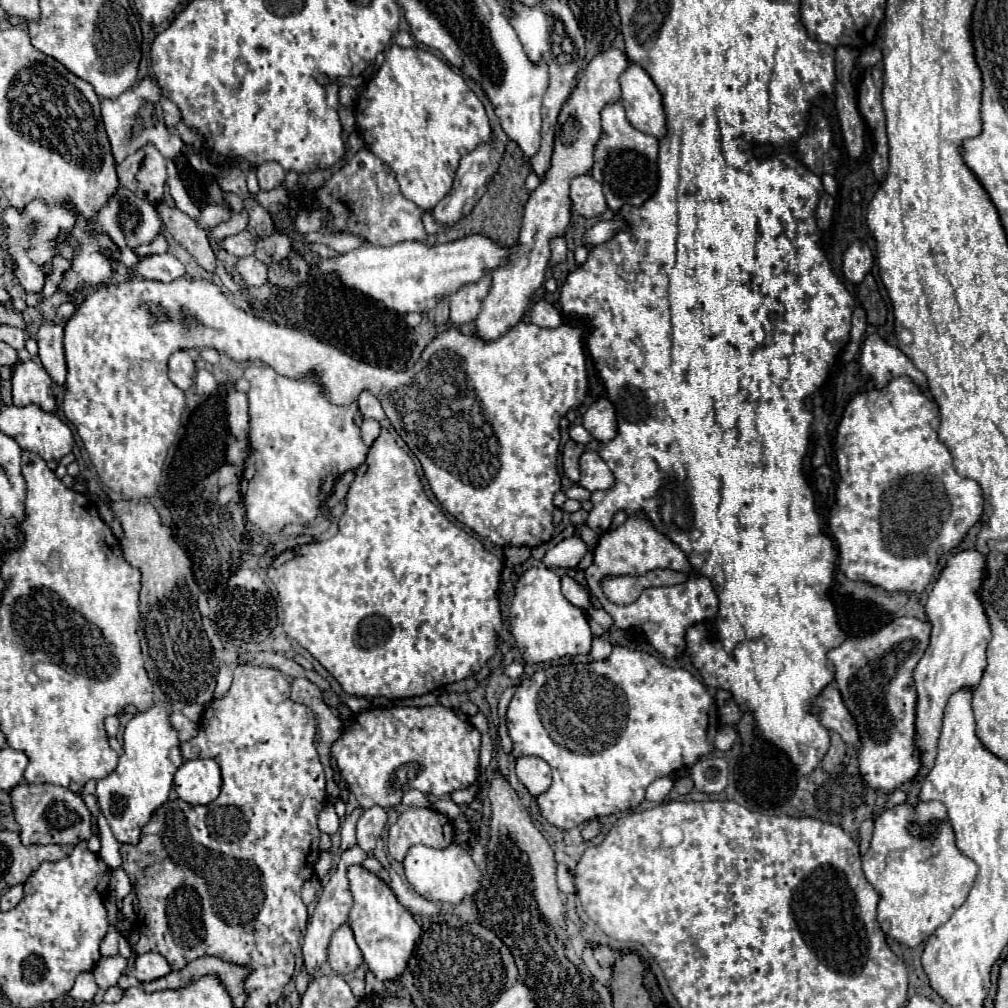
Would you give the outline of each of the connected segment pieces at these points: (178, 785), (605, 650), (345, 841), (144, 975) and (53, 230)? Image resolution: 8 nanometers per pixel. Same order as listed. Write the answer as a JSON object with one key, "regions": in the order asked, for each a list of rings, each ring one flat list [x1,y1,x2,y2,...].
{"regions":[[[189,760,175,774,175,792,197,806,213,802,221,792,221,770,215,760]],[[593,638,593,648,591,648,591,658,593,660,603,660,611,654,613,646,607,638]],[[355,808,343,822,343,828,341,828,341,848,351,848,357,844,355,840,355,824,359,820,359,816,363,814,361,808]],[[147,952,147,954,141,954,137,956,135,960,135,978,139,982,153,982,157,978,163,978,171,972,171,966,169,962,157,954,157,952]],[[39,200,31,202,27,210,21,214,15,208,9,208,1,216,3,224,3,236,5,236,5,248,7,254,13,260,13,266,17,270,17,278,21,288,25,288,31,294,41,292,45,278,51,268,51,258,57,254,57,242,55,236,59,230,71,230,75,224,75,214,71,208,63,206,45,206]]]}

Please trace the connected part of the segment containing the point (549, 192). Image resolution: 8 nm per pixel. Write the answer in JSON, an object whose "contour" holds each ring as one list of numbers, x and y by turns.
{"contour":[[609,48,607,52,601,52,587,64,583,76,577,82,577,88,573,90,571,98,561,110,557,122,557,134,555,134,555,148,551,156,551,168,547,170,545,180,539,184,537,190,531,192,527,200,519,240,515,242,515,246,511,246,515,254,511,254,511,258,503,266,493,270,491,290,483,300,481,312,475,320,479,328,479,338,491,342,503,336,511,326,515,326,525,314,525,310,529,308,537,288,545,282,545,272,549,268,549,258,551,258,549,244,553,238,565,236,571,220,571,198,569,198,571,178,587,174,591,170,593,150,601,136,599,112,605,104,619,100,621,96,619,76,627,66,629,66,629,58,625,56,625,52,619,52,617,48]]}

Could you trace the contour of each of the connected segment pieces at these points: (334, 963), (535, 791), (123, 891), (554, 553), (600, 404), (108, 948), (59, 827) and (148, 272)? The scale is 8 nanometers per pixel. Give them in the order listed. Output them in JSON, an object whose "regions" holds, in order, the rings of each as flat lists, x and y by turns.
{"regions":[[[347,924,335,930,331,938,331,946,327,950,327,960,329,966,339,974,355,972,363,964,363,954,355,942,353,930]],[[519,756,515,772,517,772,519,782,533,796,543,794,551,786,551,768,545,760,537,756]],[[123,868,113,870,109,890,111,890,111,894,113,894,117,900,123,900,123,898,131,892,131,884,129,884,129,878,127,878,127,874,123,872]],[[575,534,547,550,547,554,543,556,543,564,547,568,575,568,587,552,587,544,581,540,581,536]],[[597,400,595,404,591,404,583,416,583,426,599,442,613,440,617,434,613,404,609,400]],[[111,926,107,936,101,942,101,956,115,956,117,954,117,944,119,944,119,930]],[[23,782,13,788,13,808,15,808,15,818,21,824,21,842,25,846,31,844,75,846,83,840,89,840,93,834,91,812,85,806,83,798,63,786]],[[153,254,133,266,135,274,141,274,147,280,173,282,175,278,187,278,185,266,171,254]]]}

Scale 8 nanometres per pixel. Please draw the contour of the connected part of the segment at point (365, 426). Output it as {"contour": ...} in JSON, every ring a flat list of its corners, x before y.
{"contour":[[363,420,361,430,365,432,365,442,371,446,373,440,379,436,379,422,375,422,375,420]]}

